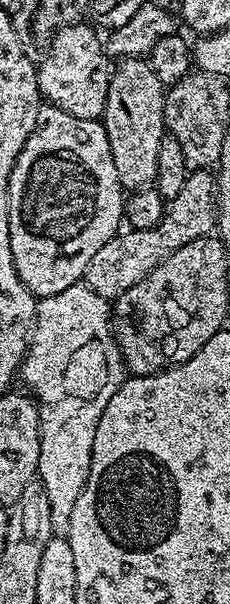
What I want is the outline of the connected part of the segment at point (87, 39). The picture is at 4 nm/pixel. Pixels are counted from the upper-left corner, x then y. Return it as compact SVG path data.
M76 22L59 28L51 39L43 59L37 64L39 90L48 104L55 104L77 118L99 120L107 105L113 68L110 63L107 65L109 53L104 37L99 37L89 25L83 23Z

